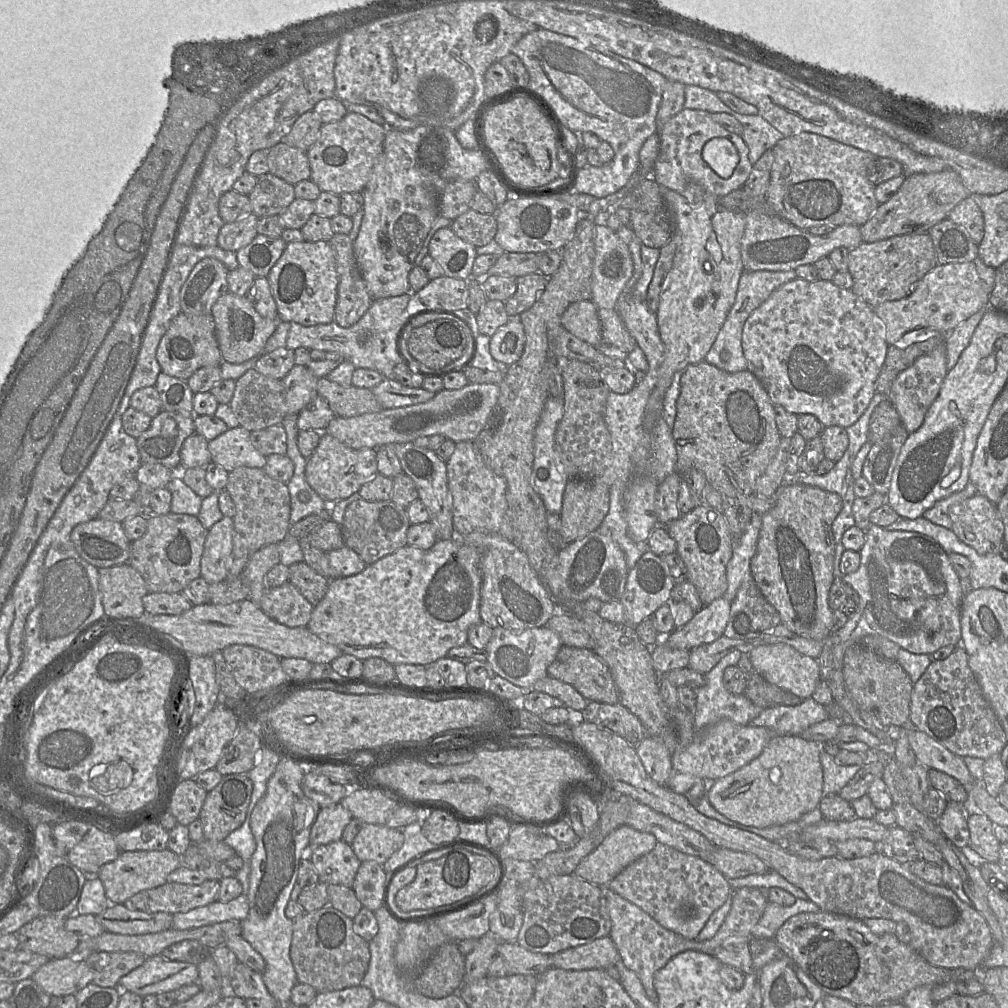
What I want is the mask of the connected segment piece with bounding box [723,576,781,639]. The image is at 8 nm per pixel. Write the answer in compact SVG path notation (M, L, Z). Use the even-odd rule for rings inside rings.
M751 576L736 592L723 635L731 639L750 639L779 624L779 613L767 602Z

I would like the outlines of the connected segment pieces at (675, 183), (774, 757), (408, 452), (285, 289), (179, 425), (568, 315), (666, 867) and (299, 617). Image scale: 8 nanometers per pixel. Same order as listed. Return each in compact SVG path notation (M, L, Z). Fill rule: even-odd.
M684 108L660 127L659 153L653 166L653 179L660 185L684 195L690 202L695 194L711 193L722 197L741 189L747 181L753 164L749 160L749 148L740 135L730 133L713 121L711 113ZM721 137L732 142L739 156L738 164L729 178L717 175L703 160L702 150L707 141Z
M776 734L757 758L714 781L709 802L720 814L746 826L765 828L796 821L818 807L824 795L820 754L817 742Z
M414 442L388 444L394 445L394 450L401 463L402 471L409 476L418 491L419 499L428 510L430 522L436 528L436 538L454 538L455 530L453 526L453 501L448 488L446 462L442 461L430 448L422 448Z
M329 241L291 242L268 274L280 321L303 326L334 321L337 302L338 272L334 251Z
M162 410L150 427L137 438L142 463L158 463L169 469L180 463L183 442L195 432L194 414Z
M592 300L577 301L568 306L561 318L562 326L592 346L602 342L602 325L598 308Z
M657 842L652 851L627 866L610 881L608 888L640 907L664 928L687 939L697 938L710 916L725 903L731 891L728 879L712 864L661 842Z
M289 580L278 587L267 588L259 607L267 616L288 627L307 626L314 608Z

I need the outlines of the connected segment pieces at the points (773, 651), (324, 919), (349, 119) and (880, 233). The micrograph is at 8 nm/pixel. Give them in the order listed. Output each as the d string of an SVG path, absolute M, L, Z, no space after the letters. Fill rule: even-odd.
M784 643L759 645L748 655L754 672L761 675L767 682L789 691L801 699L811 698L821 679L820 666L815 659L801 654Z
M332 905L293 920L290 956L298 982L312 986L317 993L361 985L371 958L369 943L355 933L353 919Z
M347 113L337 122L322 124L317 140L307 151L310 179L322 192L331 192L338 196L363 192L374 165L383 152L385 135L385 125L379 125L358 113Z
M952 170L908 175L899 190L860 226L862 241L872 243L904 234L928 232L932 226L947 219L950 211L969 196L960 176Z

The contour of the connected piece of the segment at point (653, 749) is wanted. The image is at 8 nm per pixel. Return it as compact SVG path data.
M645 737L636 747L636 752L650 777L666 785L672 770L672 754L668 748L652 737Z

